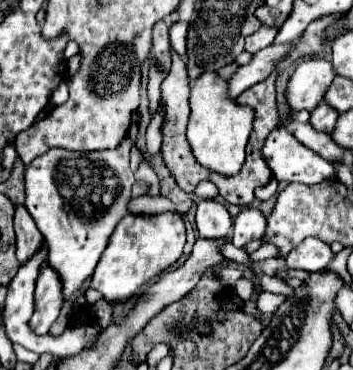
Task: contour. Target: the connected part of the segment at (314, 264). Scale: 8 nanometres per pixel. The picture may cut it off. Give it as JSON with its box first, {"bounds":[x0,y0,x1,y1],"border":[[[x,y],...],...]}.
{"bounds":[284,237,335,271],"border":[[[314,237],[304,239],[292,253],[284,257],[290,269],[304,269],[304,271],[322,271],[334,259],[335,254],[330,247]]]}

